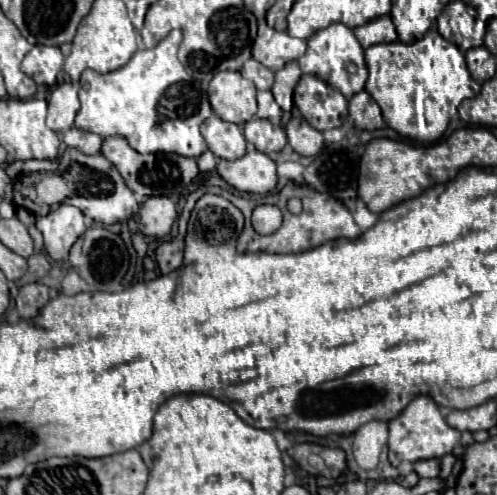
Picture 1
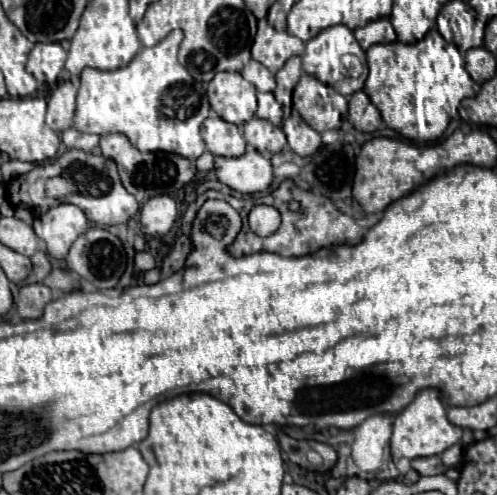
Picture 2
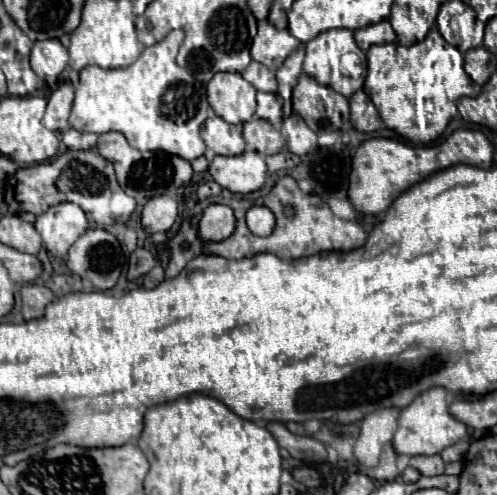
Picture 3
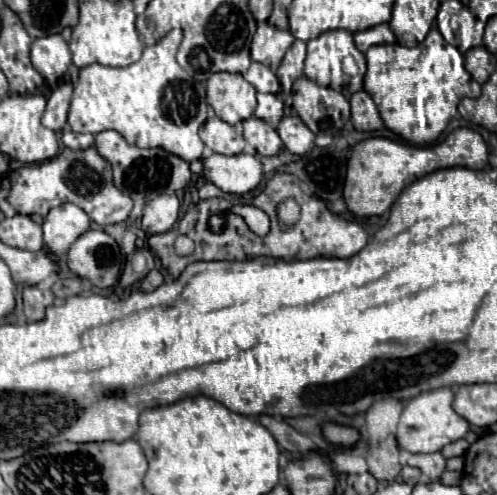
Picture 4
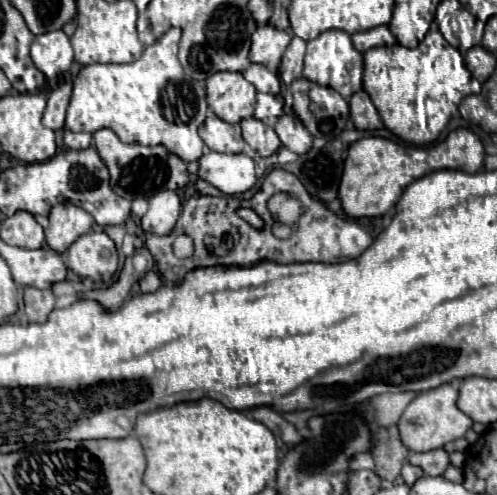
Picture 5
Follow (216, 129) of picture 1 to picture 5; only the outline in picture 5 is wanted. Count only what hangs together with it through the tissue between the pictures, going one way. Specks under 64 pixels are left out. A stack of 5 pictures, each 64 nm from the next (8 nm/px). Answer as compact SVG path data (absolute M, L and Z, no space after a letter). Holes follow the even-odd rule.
M218 116L206 118L198 132L200 132L200 138L204 140L204 144L214 152L236 154L236 152L242 152L242 148L246 144L240 134L240 124L228 124L224 120L220 120Z

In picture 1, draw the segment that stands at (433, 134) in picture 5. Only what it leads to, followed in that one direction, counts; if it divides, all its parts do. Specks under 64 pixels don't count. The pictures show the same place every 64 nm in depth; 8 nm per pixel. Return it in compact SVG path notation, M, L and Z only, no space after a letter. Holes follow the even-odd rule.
M430 28L422 40L414 44L390 42L390 44L374 44L366 50L366 66L368 66L368 80L366 92L374 98L380 106L384 122L396 130L400 136L406 136L416 142L436 142L448 128L450 118L456 114L456 108L462 100L474 98L480 92L480 84L470 76L466 68L466 60L462 52L448 40L444 40L436 28Z

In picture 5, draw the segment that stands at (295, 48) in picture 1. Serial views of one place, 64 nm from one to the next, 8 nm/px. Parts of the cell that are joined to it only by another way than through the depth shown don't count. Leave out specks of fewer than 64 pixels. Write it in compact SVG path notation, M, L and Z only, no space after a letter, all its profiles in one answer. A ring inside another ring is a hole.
M270 24L260 26L252 34L252 46L250 46L250 62L266 66L270 72L278 72L282 54L286 46L290 44L292 36L286 30L278 30Z

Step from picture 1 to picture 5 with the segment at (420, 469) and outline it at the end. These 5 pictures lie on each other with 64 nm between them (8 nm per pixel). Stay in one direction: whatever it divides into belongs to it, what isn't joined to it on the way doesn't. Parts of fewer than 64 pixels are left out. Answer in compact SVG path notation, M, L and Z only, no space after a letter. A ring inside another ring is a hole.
M444 448L428 450L428 452L412 452L408 460L412 464L420 466L426 476L440 476L446 470L446 466L450 464L448 452Z

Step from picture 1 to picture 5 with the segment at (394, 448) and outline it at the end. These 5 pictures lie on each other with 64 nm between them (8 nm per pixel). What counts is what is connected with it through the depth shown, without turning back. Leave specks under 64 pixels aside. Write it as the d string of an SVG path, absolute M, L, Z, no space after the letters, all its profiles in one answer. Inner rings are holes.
M442 384L438 388L420 392L412 400L412 404L408 404L398 422L400 438L404 440L404 444L408 444L412 452L426 452L442 448L444 444L462 438L472 428L474 422L456 406L456 400L458 400L458 390L452 384Z

